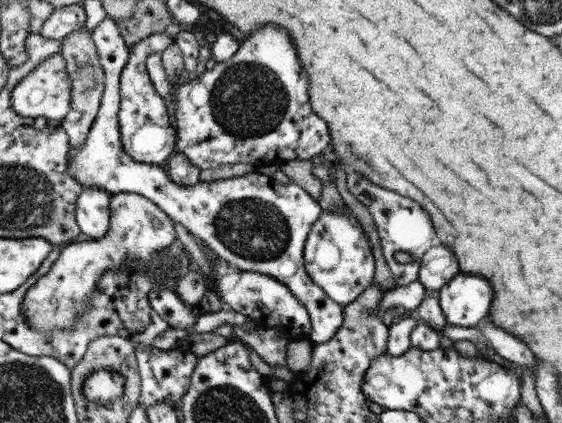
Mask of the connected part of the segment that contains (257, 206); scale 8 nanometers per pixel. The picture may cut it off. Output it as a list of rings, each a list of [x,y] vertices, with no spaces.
[[[108,17],[91,31],[91,38],[104,69],[105,89],[84,144],[75,153],[71,151],[69,174],[84,189],[98,187],[112,196],[120,193],[145,195],[226,262],[240,270],[260,271],[285,283],[294,294],[298,294],[298,298],[302,298],[302,302],[306,302],[313,327],[308,334],[310,342],[328,342],[342,326],[344,306],[314,283],[305,269],[306,242],[313,225],[324,214],[318,200],[296,183],[279,184],[271,176],[257,171],[228,180],[200,181],[184,187],[174,183],[159,165],[138,162],[124,149],[117,118],[121,106],[121,74],[129,62],[129,46],[116,20]]]

